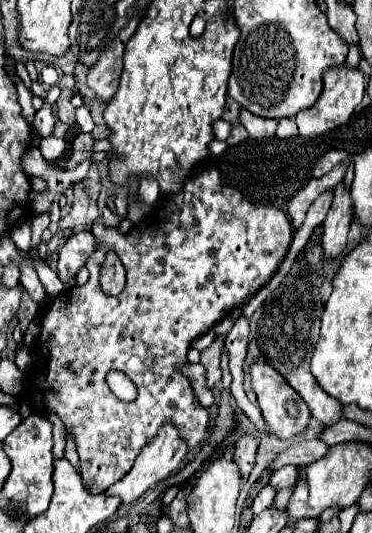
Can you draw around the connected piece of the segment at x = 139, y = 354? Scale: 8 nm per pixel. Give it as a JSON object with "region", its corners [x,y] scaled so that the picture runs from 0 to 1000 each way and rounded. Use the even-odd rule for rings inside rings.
{"region":[[[562,313],[562,317],[540,321],[540,325],[524,325],[513,336],[503,336],[503,340],[497,340],[497,351],[492,351],[476,366],[449,370],[449,377],[438,381],[438,388],[427,388],[427,392],[417,396],[417,403],[406,400],[390,415],[379,415],[374,422],[363,422],[347,437],[331,441],[331,437],[320,437],[320,430],[288,430],[288,426],[277,426],[272,407],[250,415],[245,437],[255,441],[255,452],[261,452],[261,467],[255,467],[255,475],[250,475],[250,478],[239,482],[239,490],[234,490],[234,505],[239,505],[245,520],[239,520],[239,527],[234,527],[228,535],[202,535],[202,538],[175,542],[175,546],[169,546],[159,557],[148,557],[148,561],[137,565],[137,572],[126,576],[126,583],[121,583],[121,591],[116,591],[116,598],[110,598],[105,629],[99,629],[94,644],[89,644],[89,666],[105,670],[99,677],[110,677],[110,681],[94,681],[94,700],[73,700],[73,704],[89,704],[89,726],[78,722],[78,726],[73,726],[73,737],[78,737],[78,741],[89,737],[89,771],[94,771],[94,775],[110,775],[110,779],[121,779],[121,782],[137,779],[137,775],[148,775],[148,779],[169,790],[180,812],[196,816],[196,827],[202,827],[207,850],[212,850],[212,865],[218,865],[218,884],[212,884],[212,887],[218,887],[218,895],[223,895],[223,910],[234,914],[239,925],[266,929],[266,925],[277,925],[288,914],[298,914],[304,906],[315,906],[320,899],[331,899],[331,895],[352,884],[358,865],[368,861],[368,850],[390,839],[390,827],[411,827],[411,820],[422,816],[422,805],[427,805],[438,794],[460,794],[460,797],[476,801],[476,809],[487,812],[487,820],[492,820],[497,831],[508,835],[508,846],[524,846],[524,842],[556,824],[562,801],[567,801],[567,775],[562,775],[556,764],[546,764],[546,760],[535,756],[530,741],[519,737],[519,726],[513,726],[508,707],[487,696],[487,692],[503,685],[503,659],[508,659],[519,636],[530,636],[535,629],[546,629],[546,625],[556,625],[562,617],[573,617],[599,595],[616,595],[616,587],[626,587],[626,580],[637,580],[648,568],[664,568],[707,535],[723,531],[723,523],[728,523],[734,512],[750,505],[755,490],[766,486],[766,478],[772,478],[772,471],[777,471],[777,460],[782,460],[782,452],[788,452],[788,430],[782,430],[782,418],[777,418],[777,407],[766,403],[766,396],[739,392],[739,388],[712,388],[712,385],[685,385],[685,381],[675,381],[642,355],[632,355],[632,351],[621,351],[621,347],[599,347],[589,321],[583,321],[578,313]],[[293,471],[304,471],[304,475],[325,486],[325,493],[331,493],[331,501],[336,501],[336,508],[341,508],[336,542],[331,542],[315,557],[282,553],[282,550],[272,546],[272,538],[266,538],[272,497],[277,497],[277,490],[282,490],[282,482],[288,482]],[[304,692],[331,696],[331,700],[336,700],[341,707],[352,707],[352,715],[368,722],[374,745],[368,745],[358,756],[336,756],[336,752],[315,749],[315,745],[298,737],[298,730],[293,730],[282,707],[288,707],[288,700],[304,696]]]}

